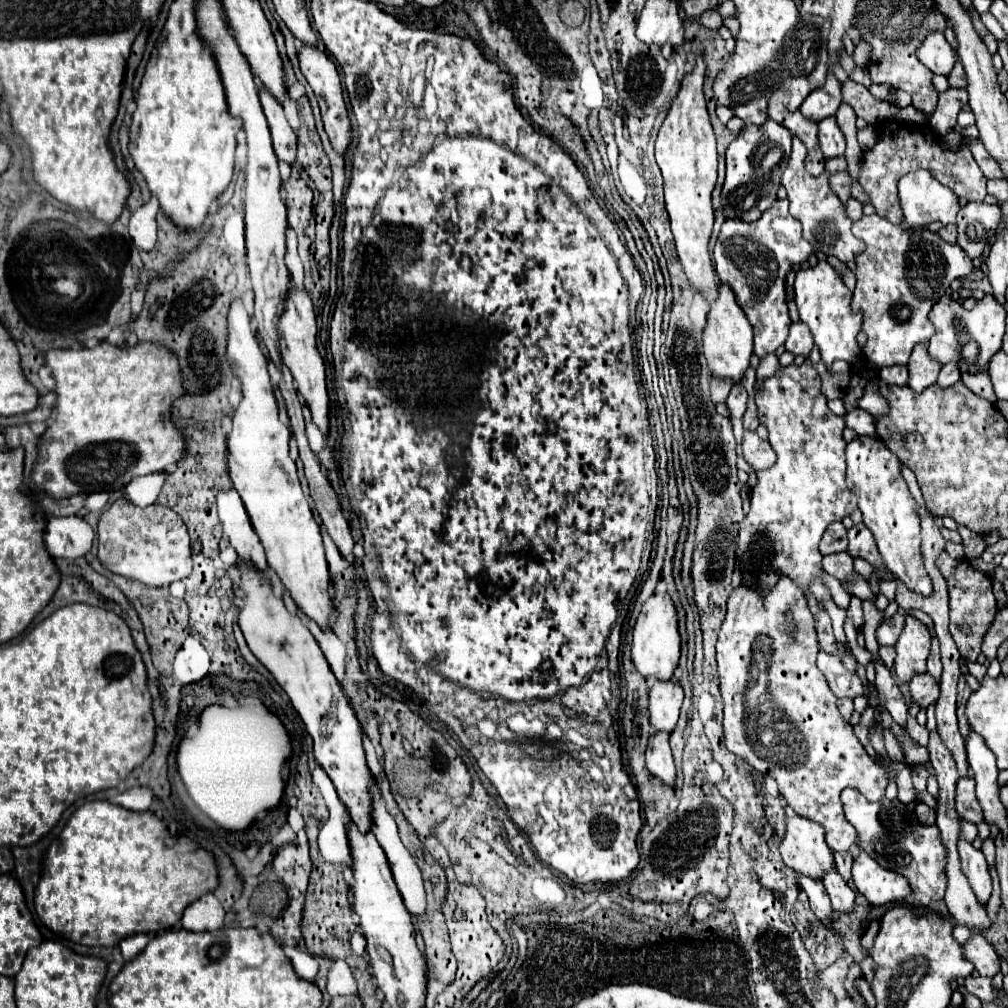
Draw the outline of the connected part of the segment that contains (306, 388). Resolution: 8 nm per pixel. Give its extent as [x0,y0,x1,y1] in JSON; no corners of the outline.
[278,279,328,435]

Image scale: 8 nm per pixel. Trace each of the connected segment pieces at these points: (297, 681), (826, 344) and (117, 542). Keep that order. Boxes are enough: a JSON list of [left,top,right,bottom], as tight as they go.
[[236,561,372,831],[794,261,862,367],[98,499,192,587]]

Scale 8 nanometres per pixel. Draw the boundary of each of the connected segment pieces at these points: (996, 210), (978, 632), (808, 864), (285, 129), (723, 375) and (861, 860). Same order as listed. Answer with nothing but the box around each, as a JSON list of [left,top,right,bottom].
[[958,203,1000,257],[936,551,996,661],[778,815,834,879],[260,87,296,165],[702,285,754,385],[852,851,912,905]]

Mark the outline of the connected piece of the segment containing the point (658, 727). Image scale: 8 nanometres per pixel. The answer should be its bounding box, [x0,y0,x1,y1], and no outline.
[648,681,684,733]

